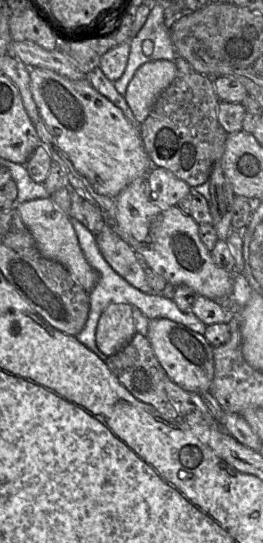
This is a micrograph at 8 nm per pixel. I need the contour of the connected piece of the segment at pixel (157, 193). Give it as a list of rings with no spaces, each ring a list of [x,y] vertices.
[[[152,168],[147,179],[152,200],[159,206],[176,206],[181,199],[191,193],[191,188],[187,183],[164,168]]]

